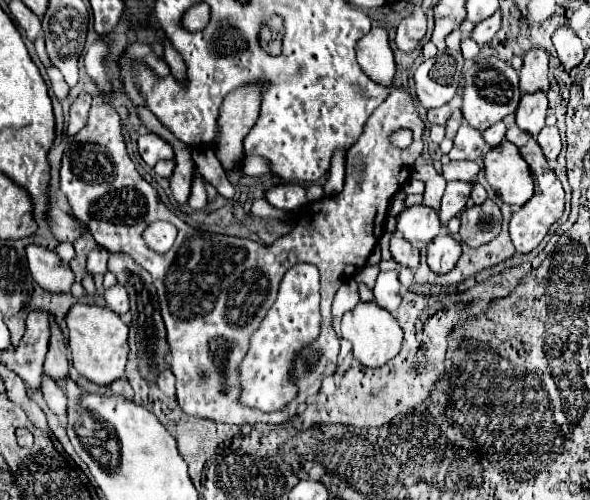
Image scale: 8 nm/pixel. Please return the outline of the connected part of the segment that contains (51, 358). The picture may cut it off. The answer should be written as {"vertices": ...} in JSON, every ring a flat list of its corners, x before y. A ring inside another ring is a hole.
{"vertices":[[48,315,48,321,50,321,50,349,46,353,44,373,62,385,68,375,68,349,64,345,64,335,54,315]]}

